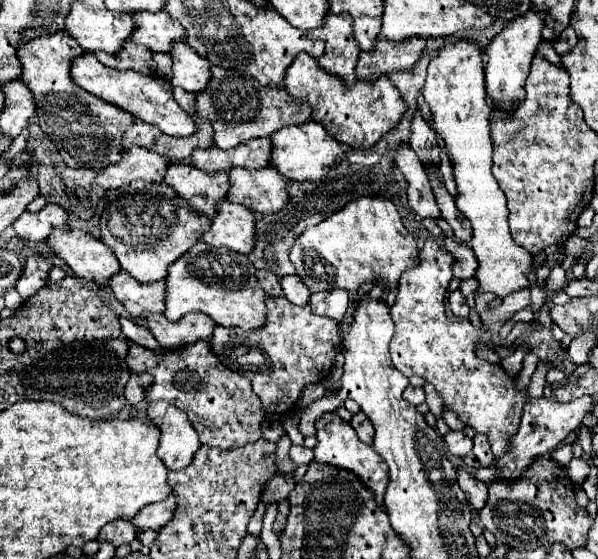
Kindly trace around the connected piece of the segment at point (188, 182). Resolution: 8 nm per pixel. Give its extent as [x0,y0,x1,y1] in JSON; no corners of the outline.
[164,163,228,219]

